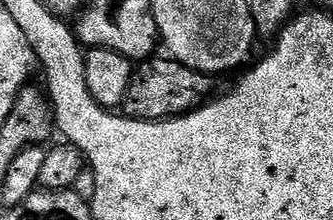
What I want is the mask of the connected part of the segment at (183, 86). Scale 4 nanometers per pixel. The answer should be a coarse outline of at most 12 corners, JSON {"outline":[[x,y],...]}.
{"outline":[[161,56],[135,69],[128,119],[167,120],[217,95],[215,75]]}

